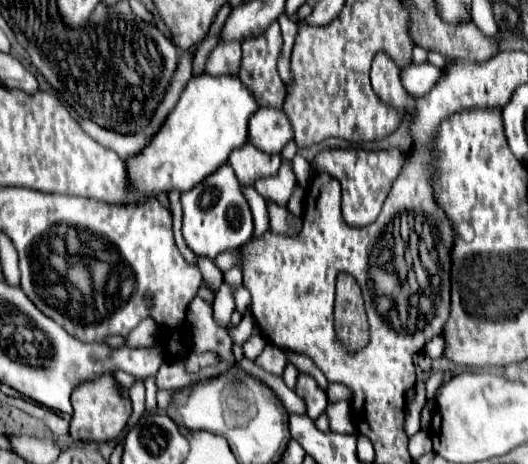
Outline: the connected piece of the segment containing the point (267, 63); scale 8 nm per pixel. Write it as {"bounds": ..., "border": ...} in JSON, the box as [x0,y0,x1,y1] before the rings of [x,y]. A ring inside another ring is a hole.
{"bounds":[238,22,286,108],"border":[[[272,22],[260,36],[250,36],[250,38],[242,40],[242,64],[240,64],[238,76],[254,92],[260,106],[282,108],[282,104],[284,104],[286,86],[280,80],[278,70],[276,70],[276,60],[278,60],[280,50],[282,50],[282,36],[280,36],[278,22]]]}

